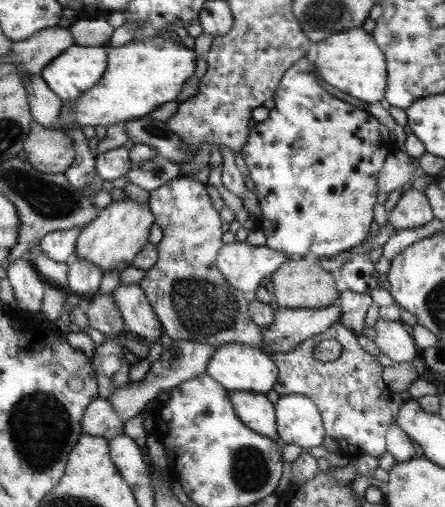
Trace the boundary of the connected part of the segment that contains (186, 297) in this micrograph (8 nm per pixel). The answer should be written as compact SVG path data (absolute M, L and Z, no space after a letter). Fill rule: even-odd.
M187 176L168 180L159 188L149 191L147 204L152 211L153 222L162 230L163 238L156 245L155 264L145 271L138 284L144 289L144 295L152 305L153 312L159 318L165 334L172 340L181 339L215 346L222 343L245 344L253 347L261 345L264 333L248 312L252 296L231 287L217 267L216 256L221 248L219 216L213 210L201 183Z

